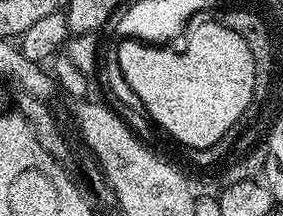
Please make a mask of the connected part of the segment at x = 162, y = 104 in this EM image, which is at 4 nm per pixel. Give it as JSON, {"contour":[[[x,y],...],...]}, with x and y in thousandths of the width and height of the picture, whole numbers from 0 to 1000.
{"contour":[[[760,102],[700,106],[671,130],[675,185],[650,236],[590,236],[604,227],[576,208],[498,199],[488,181],[438,181],[410,213],[428,333],[505,472],[509,519],[534,528],[551,579],[580,588],[633,671],[746,667],[749,648],[788,625],[806,574],[859,514],[859,477],[873,477],[873,236],[845,236],[845,176],[792,153]]]}

